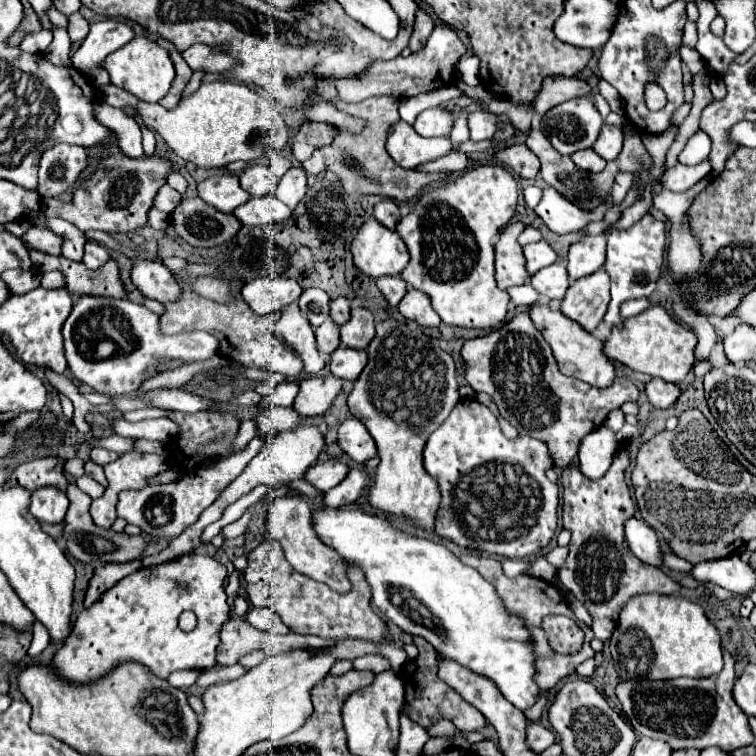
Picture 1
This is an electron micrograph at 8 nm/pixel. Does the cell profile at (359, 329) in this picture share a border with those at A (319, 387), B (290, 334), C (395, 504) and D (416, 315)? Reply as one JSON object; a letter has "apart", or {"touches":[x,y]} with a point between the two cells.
{"A":"apart","B":"apart","C":{"touches":[372,338]},"D":"apart"}

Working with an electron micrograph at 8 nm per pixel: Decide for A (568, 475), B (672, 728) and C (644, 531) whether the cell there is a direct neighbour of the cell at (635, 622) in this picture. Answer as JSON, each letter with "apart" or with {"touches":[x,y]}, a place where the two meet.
{"A":{"touches":[636,596]},"B":{"touches":[691,677]},"C":"apart"}

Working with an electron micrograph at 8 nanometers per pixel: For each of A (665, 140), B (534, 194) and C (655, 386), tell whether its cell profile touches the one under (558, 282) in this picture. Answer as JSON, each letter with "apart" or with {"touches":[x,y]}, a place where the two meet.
{"A":"apart","B":"apart","C":"apart"}

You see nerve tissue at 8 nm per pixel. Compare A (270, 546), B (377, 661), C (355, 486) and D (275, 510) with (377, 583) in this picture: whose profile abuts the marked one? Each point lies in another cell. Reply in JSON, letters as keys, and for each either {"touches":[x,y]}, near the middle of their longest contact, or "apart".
{"A":{"touches":[363,574]},"B":"apart","C":{"touches":[338,507]},"D":{"touches":[321,540]}}

